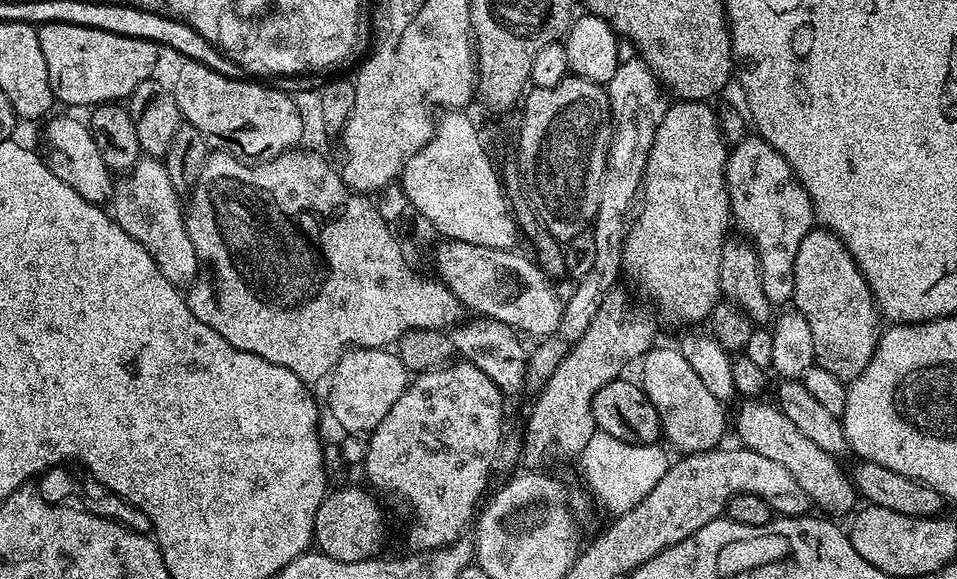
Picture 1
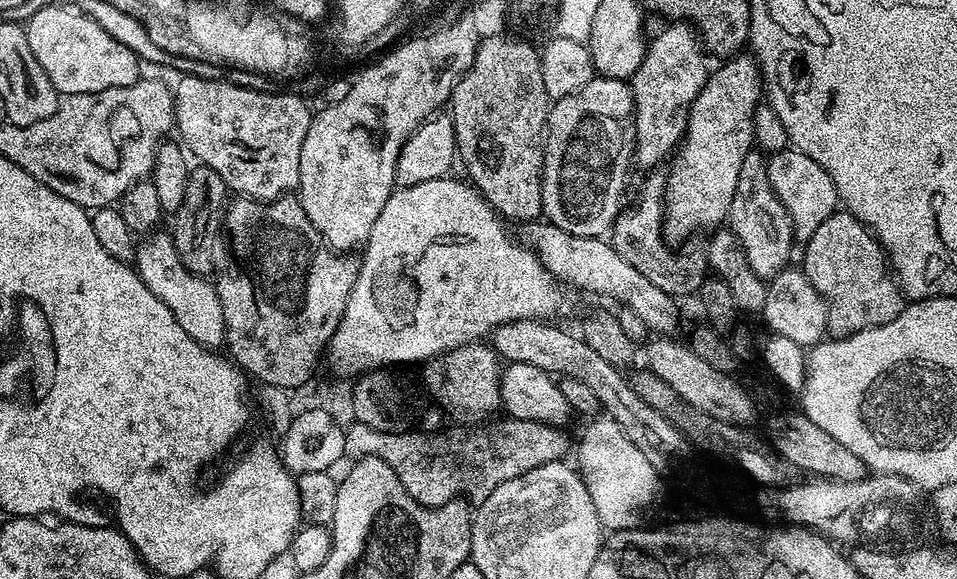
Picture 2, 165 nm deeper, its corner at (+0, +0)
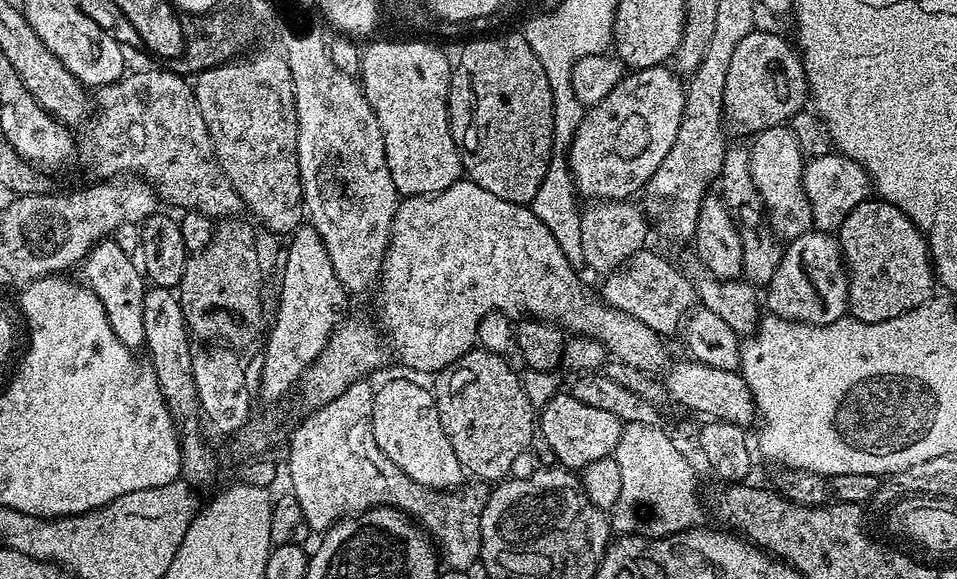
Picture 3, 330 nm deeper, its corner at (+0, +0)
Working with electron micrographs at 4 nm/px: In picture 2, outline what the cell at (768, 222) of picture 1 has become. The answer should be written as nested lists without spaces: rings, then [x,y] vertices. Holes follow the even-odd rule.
[[[797,150],[776,152],[773,156],[767,157],[767,162],[770,186],[774,194],[778,194],[782,206],[786,206],[792,219],[796,235],[795,243],[800,246],[808,244],[814,230],[818,230],[818,226],[826,222],[826,218],[830,218],[832,212],[837,211],[838,197],[834,182],[830,174],[826,174],[826,170],[822,170],[822,166],[814,162],[814,158]]]

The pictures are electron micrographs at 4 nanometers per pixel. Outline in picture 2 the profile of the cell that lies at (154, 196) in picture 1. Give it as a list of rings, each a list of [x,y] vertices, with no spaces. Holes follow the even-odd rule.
[[[170,240],[139,245],[134,252],[134,267],[140,280],[146,283],[147,289],[156,298],[166,303],[186,334],[213,350],[224,344],[225,320],[215,285],[209,279],[186,269]]]

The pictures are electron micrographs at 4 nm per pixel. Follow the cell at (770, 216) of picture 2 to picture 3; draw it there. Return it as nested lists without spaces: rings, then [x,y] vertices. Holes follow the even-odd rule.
[[[782,124],[770,126],[770,130],[762,130],[751,137],[752,144],[748,148],[750,174],[754,178],[754,186],[758,186],[758,194],[762,194],[768,224],[784,242],[813,231],[814,228],[810,198],[804,189],[806,155],[800,149],[799,138],[790,129]]]

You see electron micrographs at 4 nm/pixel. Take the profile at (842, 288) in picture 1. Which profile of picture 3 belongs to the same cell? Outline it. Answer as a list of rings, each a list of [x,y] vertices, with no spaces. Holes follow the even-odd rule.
[[[879,198],[858,202],[850,214],[846,214],[838,229],[840,254],[848,269],[848,312],[862,322],[886,322],[906,314],[922,302],[932,299],[938,281],[928,254],[928,241],[901,208]]]

